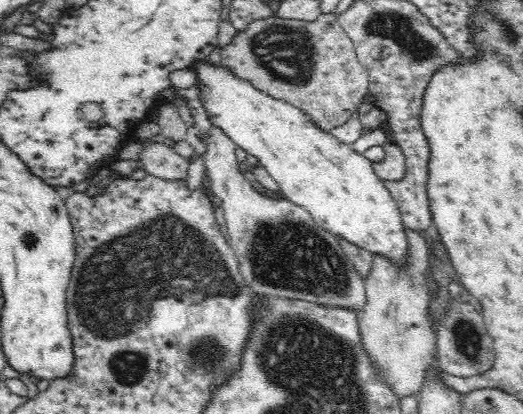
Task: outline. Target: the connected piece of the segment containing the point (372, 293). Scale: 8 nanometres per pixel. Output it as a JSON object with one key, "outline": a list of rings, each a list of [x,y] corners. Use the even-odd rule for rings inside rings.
{"outline":[[[407,229],[409,251],[403,265],[394,265],[383,254],[375,254],[373,269],[365,278],[367,303],[357,312],[364,343],[378,364],[383,380],[389,380],[398,395],[413,395],[423,390],[429,365],[438,359],[438,343],[430,323],[432,296],[427,287],[430,245],[417,231]]]}

